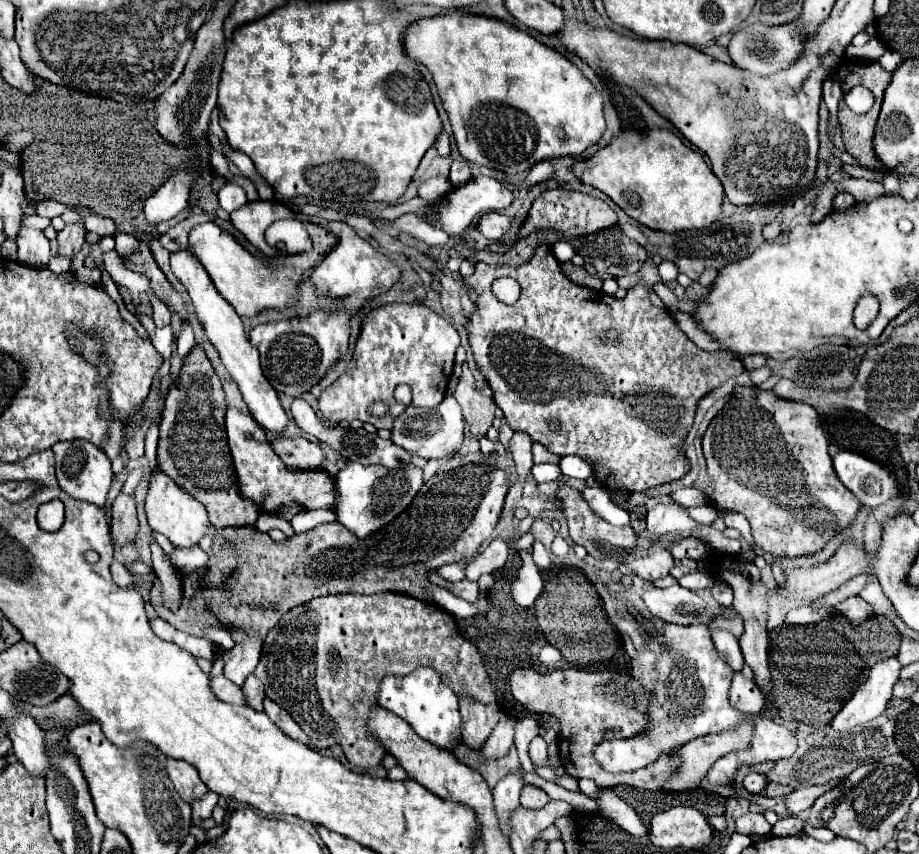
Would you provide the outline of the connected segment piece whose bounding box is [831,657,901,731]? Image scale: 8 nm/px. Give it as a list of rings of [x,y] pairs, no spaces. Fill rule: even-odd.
[[[897,657],[875,665],[867,681],[857,689],[851,701],[833,717],[831,727],[835,731],[845,731],[879,717],[885,711],[887,701],[891,699],[891,691],[899,677],[899,671],[901,665]]]

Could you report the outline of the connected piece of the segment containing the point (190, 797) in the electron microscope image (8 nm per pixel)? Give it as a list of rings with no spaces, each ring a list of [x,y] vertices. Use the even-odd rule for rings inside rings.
[[[169,759],[167,761],[167,773],[169,773],[177,793],[187,803],[193,803],[195,799],[205,797],[205,793],[209,791],[207,785],[199,779],[199,773],[193,769],[193,765],[189,765],[185,761],[175,761],[173,763],[173,759]]]

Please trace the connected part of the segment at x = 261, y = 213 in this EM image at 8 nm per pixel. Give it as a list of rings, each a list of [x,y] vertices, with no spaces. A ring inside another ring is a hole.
[[[249,201],[237,211],[231,213],[231,223],[267,257],[275,257],[275,249],[267,245],[265,241],[265,231],[267,227],[277,221],[277,219],[303,219],[303,221],[313,221],[311,217],[301,217],[287,205],[279,201]]]

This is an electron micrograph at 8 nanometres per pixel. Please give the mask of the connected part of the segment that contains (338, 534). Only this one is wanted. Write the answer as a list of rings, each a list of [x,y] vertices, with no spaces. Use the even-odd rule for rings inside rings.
[[[465,465],[457,471],[435,475],[425,481],[423,489],[419,489],[413,503],[399,517],[395,517],[395,521],[367,535],[365,539],[355,537],[355,533],[351,533],[339,523],[323,523],[283,543],[275,543],[267,533],[257,531],[253,525],[235,527],[231,531],[219,531],[213,549],[209,549],[207,565],[199,571],[181,571],[183,581],[179,611],[173,613],[163,605],[159,579],[155,579],[151,587],[151,605],[155,607],[157,615],[169,625],[195,637],[205,637],[205,627],[237,627],[245,633],[253,633],[255,637],[265,639],[265,635],[279,623],[279,619],[289,609],[323,595],[401,591],[411,597],[431,601],[433,597],[429,595],[429,573],[437,571],[445,563],[453,563],[461,557],[473,557],[479,553],[483,541],[491,537],[497,525],[505,495],[509,491],[509,483],[511,481],[505,471],[485,465]],[[223,539],[233,541],[235,547],[221,551],[219,545],[223,543]]]

